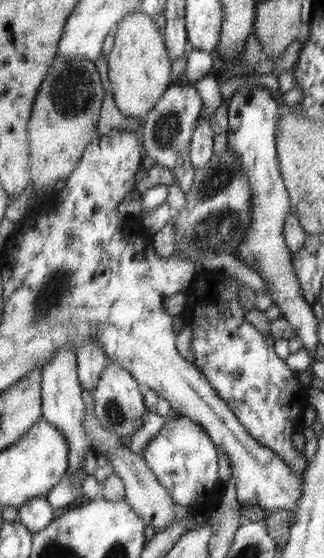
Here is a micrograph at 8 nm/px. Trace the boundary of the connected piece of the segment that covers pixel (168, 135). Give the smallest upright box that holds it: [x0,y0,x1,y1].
[143,82,202,196]

